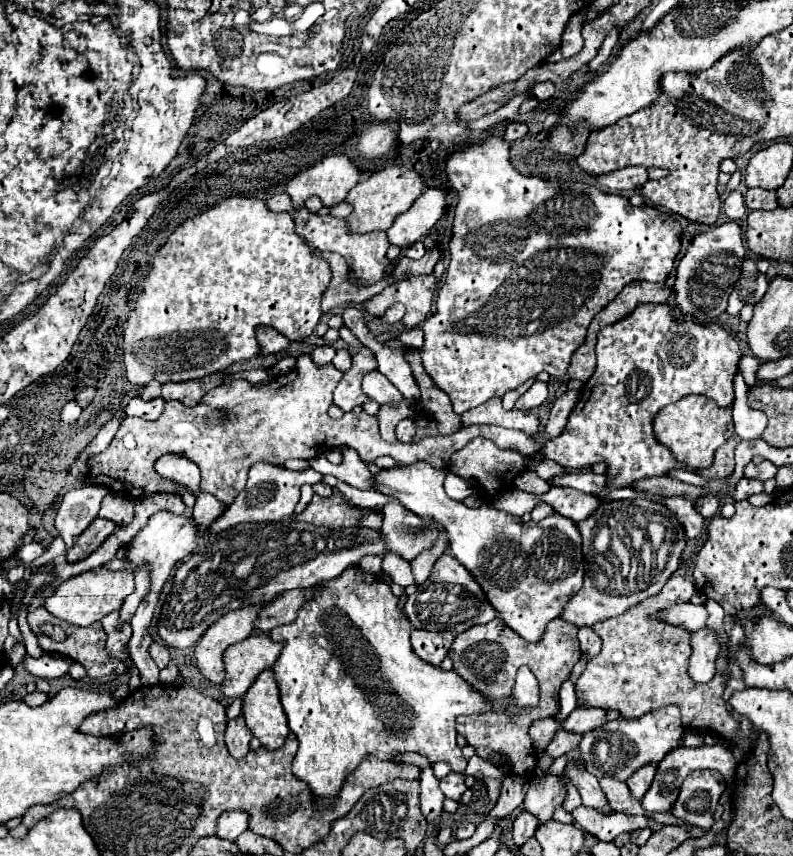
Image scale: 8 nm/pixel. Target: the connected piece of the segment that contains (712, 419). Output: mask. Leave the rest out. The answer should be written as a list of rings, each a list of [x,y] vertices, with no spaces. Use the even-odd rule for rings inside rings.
[[[685,396],[669,406],[665,406],[653,422],[655,438],[669,446],[675,458],[691,470],[705,470],[713,464],[713,454],[719,446],[733,436],[731,410],[719,408],[711,398],[705,396]]]

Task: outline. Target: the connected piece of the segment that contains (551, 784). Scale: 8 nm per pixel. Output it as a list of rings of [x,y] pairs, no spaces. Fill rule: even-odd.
[[[559,776],[533,778],[523,802],[523,810],[535,814],[539,822],[547,822],[551,820],[553,810],[561,806],[565,798],[567,798],[567,788]]]

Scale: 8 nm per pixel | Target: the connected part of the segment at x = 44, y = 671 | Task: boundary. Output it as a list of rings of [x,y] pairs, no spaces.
[[[43,654],[41,658],[32,658],[25,656],[23,658],[23,666],[29,674],[33,674],[35,678],[45,678],[45,680],[53,680],[53,678],[61,678],[63,674],[67,674],[71,660],[61,656],[61,654]]]

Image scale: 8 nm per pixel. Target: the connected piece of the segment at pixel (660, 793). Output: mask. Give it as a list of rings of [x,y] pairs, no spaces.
[[[715,744],[715,746],[701,746],[701,748],[687,748],[687,746],[679,746],[677,750],[673,750],[673,754],[667,754],[661,764],[657,766],[657,774],[655,774],[655,780],[651,784],[651,788],[647,790],[647,794],[643,796],[643,808],[649,810],[649,812],[667,812],[671,810],[673,802],[677,800],[677,794],[679,794],[679,788],[683,784],[683,778],[687,774],[691,774],[693,770],[697,768],[711,768],[711,770],[717,770],[723,774],[724,779],[728,786],[735,784],[737,758],[733,756],[731,748],[725,746],[725,744]]]

